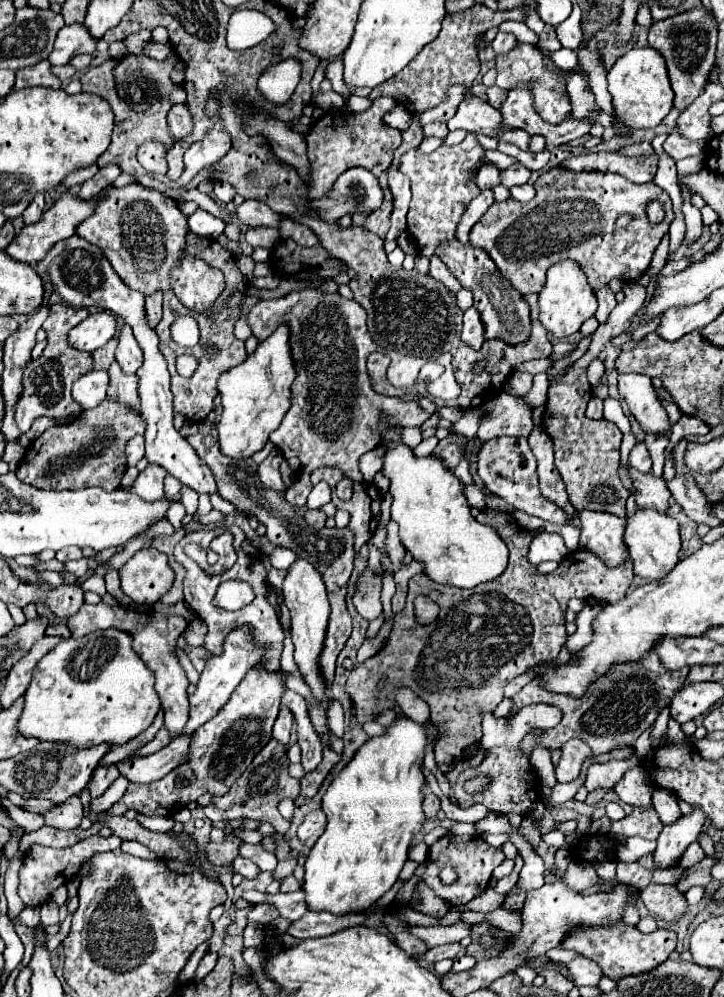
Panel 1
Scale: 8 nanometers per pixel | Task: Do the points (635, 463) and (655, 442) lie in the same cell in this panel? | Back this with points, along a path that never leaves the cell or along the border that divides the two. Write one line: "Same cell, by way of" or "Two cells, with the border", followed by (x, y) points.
Two cells, with the border (644, 442), (646, 444), (646, 449), (648, 450), (648, 453), (650, 454), (652, 460), (650, 472)

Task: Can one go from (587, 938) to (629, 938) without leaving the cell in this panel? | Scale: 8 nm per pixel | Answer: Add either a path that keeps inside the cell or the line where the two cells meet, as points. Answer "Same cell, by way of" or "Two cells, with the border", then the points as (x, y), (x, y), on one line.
Same cell, by way of (610, 950)

